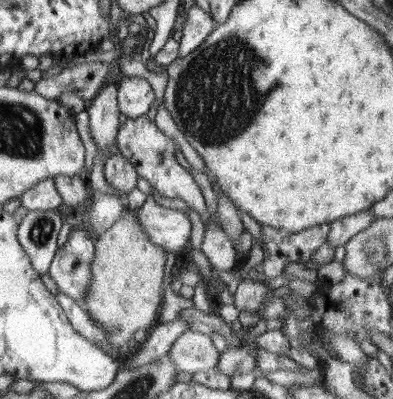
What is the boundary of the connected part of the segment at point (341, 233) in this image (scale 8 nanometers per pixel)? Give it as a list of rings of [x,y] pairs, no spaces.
[[[366,209],[354,213],[354,215],[331,221],[329,223],[330,232],[328,232],[328,238],[326,238],[325,242],[328,243],[330,247],[344,245],[351,237],[368,228],[374,220],[376,220],[376,217],[370,213],[370,209]]]

